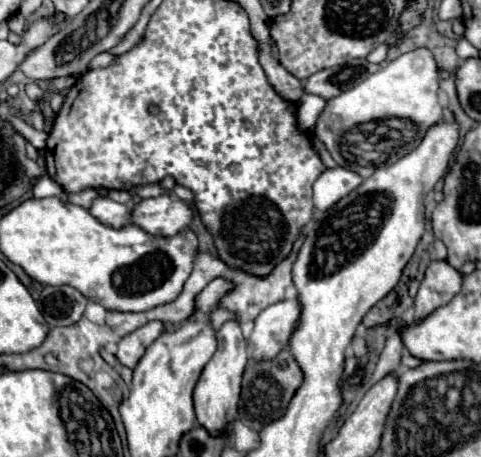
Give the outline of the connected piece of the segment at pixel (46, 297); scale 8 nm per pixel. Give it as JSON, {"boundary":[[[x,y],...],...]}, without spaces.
{"boundary":[[[45,286],[37,300],[37,306],[49,326],[75,324],[83,316],[85,304],[87,304],[87,298],[71,286],[61,286],[61,288]]]}

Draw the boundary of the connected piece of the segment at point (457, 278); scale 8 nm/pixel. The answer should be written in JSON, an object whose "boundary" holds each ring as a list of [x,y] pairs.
{"boundary":[[[431,260],[417,292],[415,300],[415,320],[425,318],[435,308],[447,304],[463,284],[463,274],[453,268],[447,260]]]}

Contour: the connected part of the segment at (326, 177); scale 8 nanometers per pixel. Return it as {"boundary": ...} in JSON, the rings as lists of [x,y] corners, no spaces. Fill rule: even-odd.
{"boundary":[[[335,166],[331,170],[325,170],[313,184],[313,202],[317,210],[327,210],[331,208],[337,200],[353,192],[363,178],[347,168]]]}

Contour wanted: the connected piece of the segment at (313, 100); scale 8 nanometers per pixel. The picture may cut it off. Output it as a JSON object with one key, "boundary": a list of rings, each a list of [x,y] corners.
{"boundary":[[[303,94],[297,100],[297,126],[301,130],[311,130],[315,126],[315,118],[323,110],[323,106],[325,106],[323,98],[311,96],[311,94]]]}

